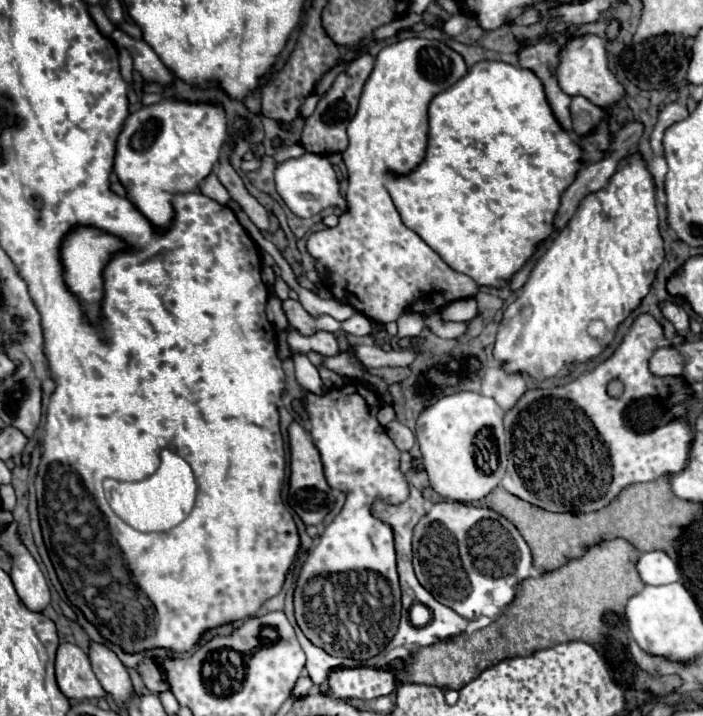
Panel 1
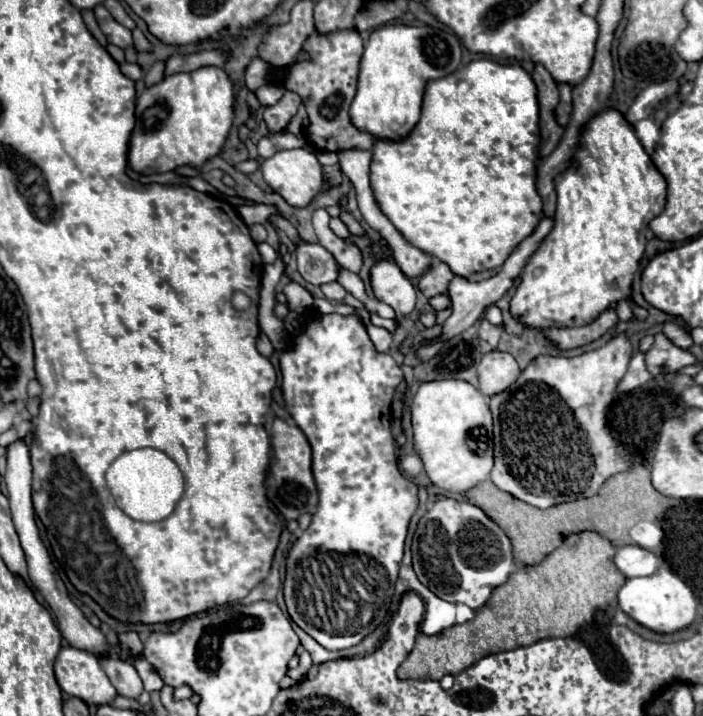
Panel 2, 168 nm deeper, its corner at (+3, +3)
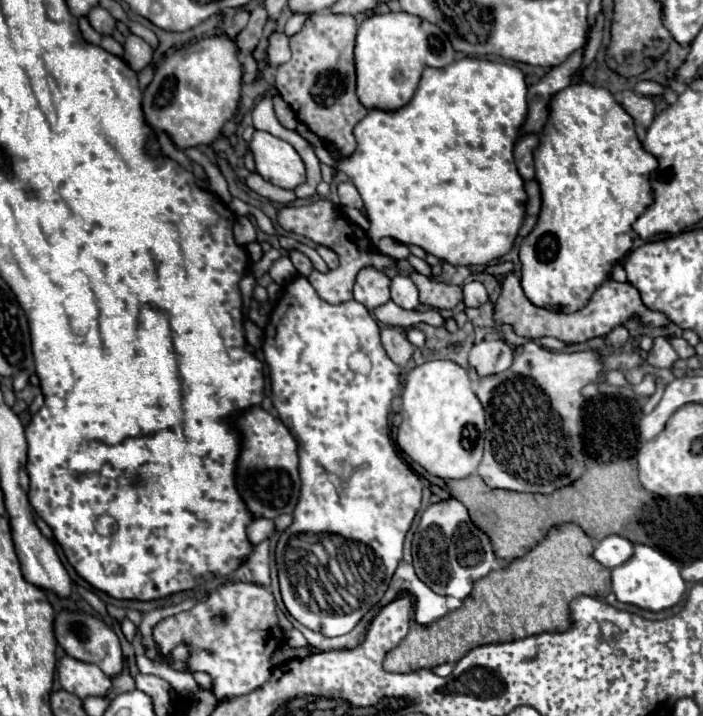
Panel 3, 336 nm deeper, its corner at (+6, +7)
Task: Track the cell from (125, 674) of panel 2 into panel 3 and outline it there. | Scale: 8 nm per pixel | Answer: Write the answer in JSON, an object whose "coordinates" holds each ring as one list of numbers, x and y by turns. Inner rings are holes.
{"coordinates":[[64,609,64,611,60,611,56,615,54,633,56,633,58,643,64,647,64,651,70,657,76,657,80,661,98,665,104,671,104,675,108,675,110,679,114,679,114,677,118,677,122,673,124,657,122,657,120,641,116,637,116,633,112,631,112,627,108,627,104,621,100,621,100,619,92,617,92,615,86,615,86,613,74,613,74,611]]}

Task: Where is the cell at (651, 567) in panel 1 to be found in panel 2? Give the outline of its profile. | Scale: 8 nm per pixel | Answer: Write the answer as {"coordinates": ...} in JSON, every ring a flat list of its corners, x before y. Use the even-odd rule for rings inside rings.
{"coordinates":[[625,545,615,551,613,557,615,567,625,575,625,577,643,577,651,575,659,569,661,561,647,549,639,545]]}

